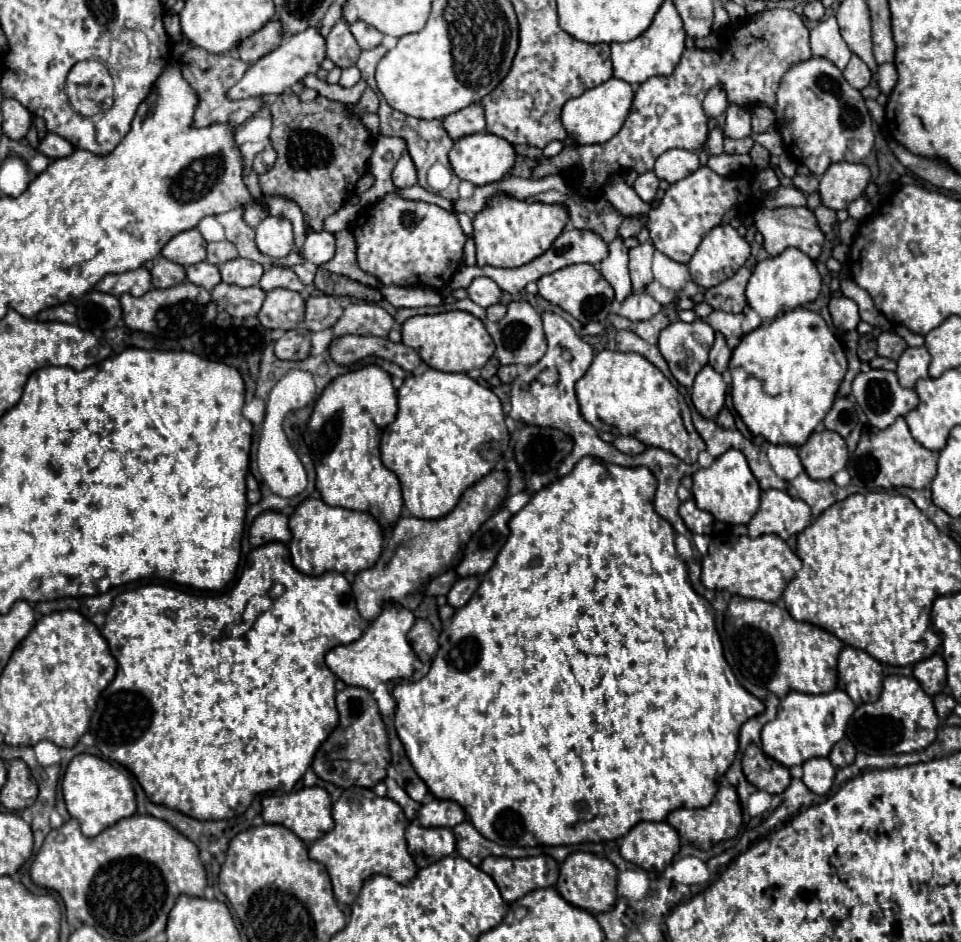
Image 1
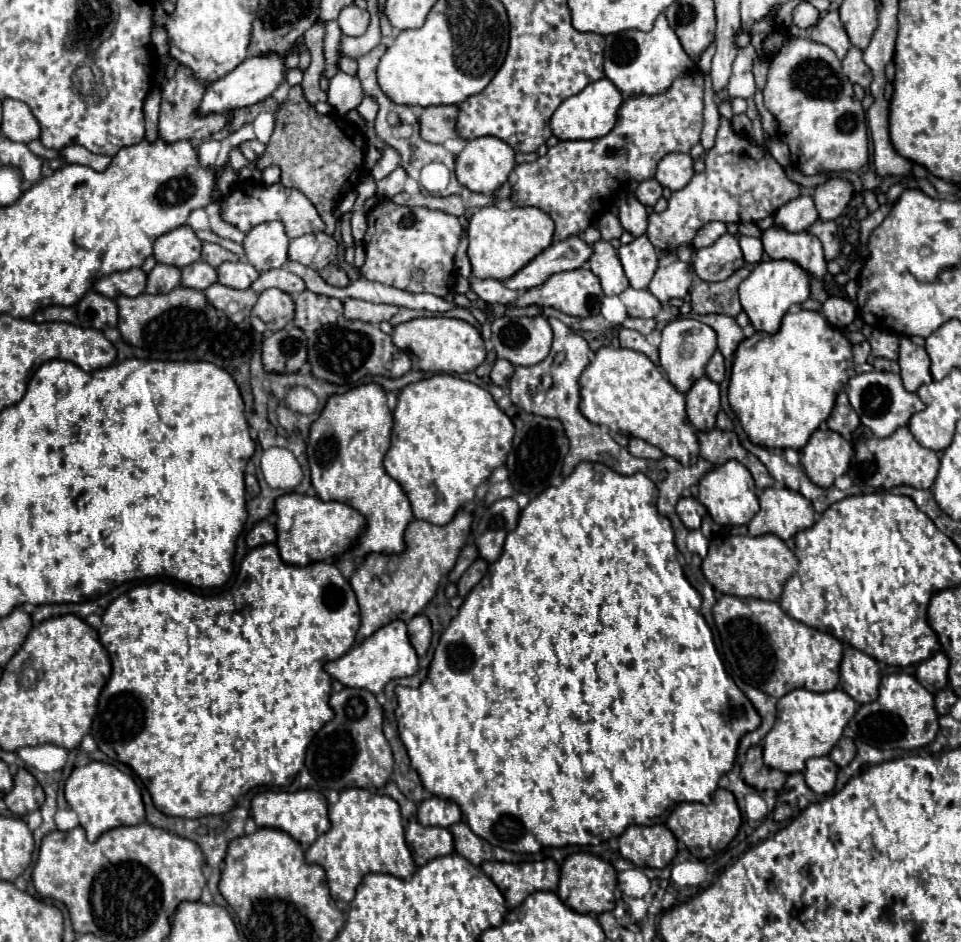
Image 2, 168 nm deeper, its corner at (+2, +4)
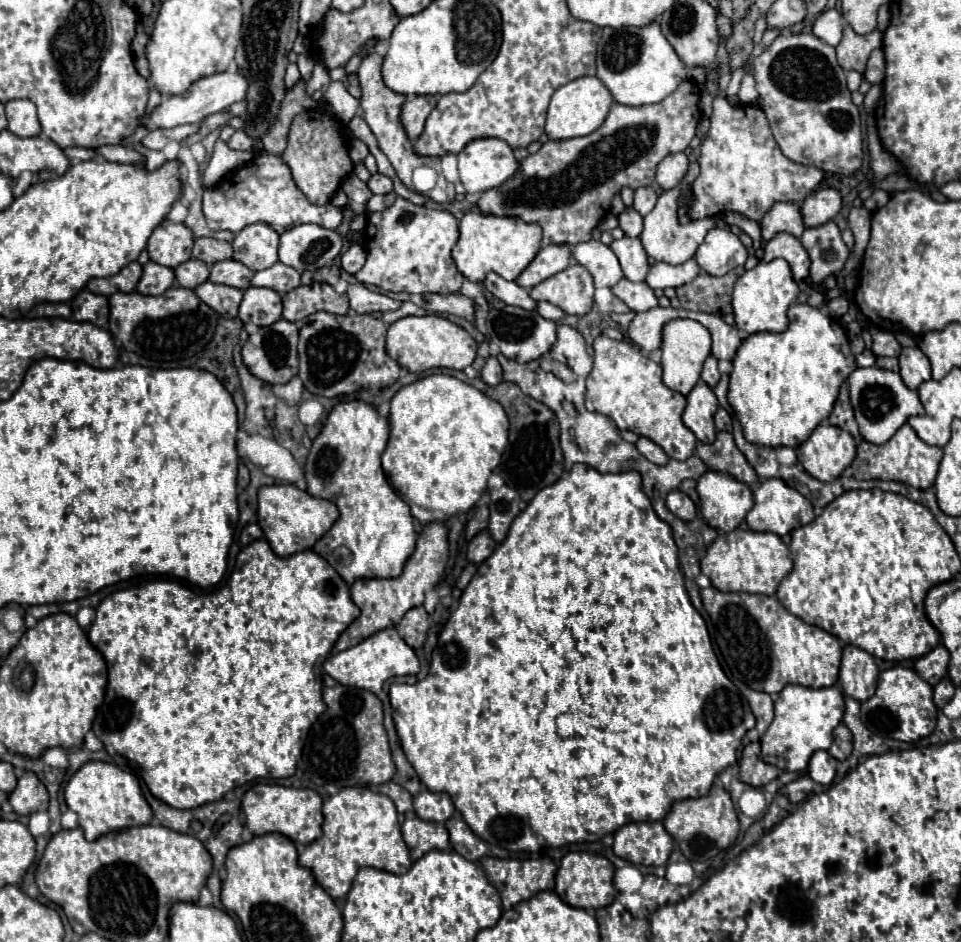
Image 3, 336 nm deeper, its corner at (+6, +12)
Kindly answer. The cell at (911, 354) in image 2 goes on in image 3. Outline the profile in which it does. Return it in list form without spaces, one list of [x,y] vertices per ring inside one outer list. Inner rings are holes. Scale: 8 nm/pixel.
[[[918,346],[902,348],[900,352],[900,376],[910,390],[916,390],[922,382],[930,380],[930,362]]]

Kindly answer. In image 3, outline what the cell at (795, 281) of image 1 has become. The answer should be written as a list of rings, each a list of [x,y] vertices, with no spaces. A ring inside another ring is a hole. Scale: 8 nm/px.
[[[772,260],[772,262],[758,262],[752,270],[746,270],[738,282],[734,284],[732,306],[736,316],[736,328],[744,330],[746,334],[756,332],[782,332],[788,326],[786,310],[798,296],[798,284],[792,276],[792,270],[786,260]]]

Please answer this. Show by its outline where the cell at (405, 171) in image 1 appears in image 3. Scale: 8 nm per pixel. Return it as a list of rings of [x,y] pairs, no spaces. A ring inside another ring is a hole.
[[[380,172],[372,174],[370,180],[368,180],[368,188],[374,192],[374,194],[388,194],[392,190],[392,180]]]

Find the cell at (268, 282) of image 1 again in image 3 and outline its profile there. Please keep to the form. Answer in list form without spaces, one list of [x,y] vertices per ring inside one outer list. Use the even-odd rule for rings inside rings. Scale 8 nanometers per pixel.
[[[276,262],[270,268],[256,272],[254,278],[250,280],[250,284],[252,286],[266,286],[266,288],[272,288],[280,294],[286,294],[286,292],[300,286],[300,272],[282,264],[282,262]]]

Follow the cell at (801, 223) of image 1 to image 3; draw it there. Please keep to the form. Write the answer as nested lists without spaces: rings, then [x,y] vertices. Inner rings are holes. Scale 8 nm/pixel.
[[[776,234],[764,246],[764,262],[770,262],[774,258],[784,258],[790,264],[792,274],[798,282],[810,276],[810,256],[806,254],[802,242],[792,234]]]

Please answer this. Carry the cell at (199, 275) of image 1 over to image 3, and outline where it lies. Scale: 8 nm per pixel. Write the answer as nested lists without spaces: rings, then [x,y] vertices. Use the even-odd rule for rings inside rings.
[[[190,258],[182,266],[176,266],[174,274],[176,274],[176,280],[178,280],[180,286],[196,288],[198,284],[208,280],[210,272],[208,272],[208,266],[204,262],[198,262],[196,258]]]

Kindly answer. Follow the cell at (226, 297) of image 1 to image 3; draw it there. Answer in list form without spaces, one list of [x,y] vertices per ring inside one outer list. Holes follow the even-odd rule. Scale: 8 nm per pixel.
[[[210,280],[200,284],[194,292],[204,304],[208,304],[212,310],[216,310],[224,318],[236,318],[238,306],[244,296],[244,290],[234,290],[232,286],[214,284]]]

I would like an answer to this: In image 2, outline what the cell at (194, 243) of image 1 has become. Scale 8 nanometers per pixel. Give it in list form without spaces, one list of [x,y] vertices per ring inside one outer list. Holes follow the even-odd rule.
[[[190,226],[174,228],[162,234],[154,242],[154,258],[158,264],[170,264],[176,268],[184,268],[196,260],[200,260],[202,242],[194,234]]]

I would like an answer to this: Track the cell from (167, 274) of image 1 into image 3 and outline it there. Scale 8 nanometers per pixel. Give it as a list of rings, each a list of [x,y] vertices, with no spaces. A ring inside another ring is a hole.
[[[148,262],[144,266],[144,274],[136,286],[136,292],[158,296],[164,294],[174,284],[174,270],[156,262]]]

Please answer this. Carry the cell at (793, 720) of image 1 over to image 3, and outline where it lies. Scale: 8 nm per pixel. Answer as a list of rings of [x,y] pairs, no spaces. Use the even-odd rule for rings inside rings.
[[[788,684],[774,700],[774,722],[762,734],[762,760],[778,764],[784,770],[806,770],[810,756],[816,750],[828,750],[832,746],[832,730],[844,716],[844,694],[838,686],[830,688],[806,688],[800,684]]]

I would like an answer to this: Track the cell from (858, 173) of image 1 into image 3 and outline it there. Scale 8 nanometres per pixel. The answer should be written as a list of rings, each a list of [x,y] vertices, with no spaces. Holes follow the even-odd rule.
[[[818,188],[802,202],[802,216],[806,226],[820,226],[832,220],[842,206],[842,196],[836,188]]]

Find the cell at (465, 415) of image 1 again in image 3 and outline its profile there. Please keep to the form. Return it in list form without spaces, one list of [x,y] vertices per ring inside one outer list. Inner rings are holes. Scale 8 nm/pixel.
[[[430,374],[400,388],[390,402],[390,442],[382,454],[382,468],[388,482],[410,506],[420,524],[444,522],[446,518],[470,510],[488,488],[488,476],[500,464],[508,444],[508,418],[504,408],[478,388],[448,376]]]

